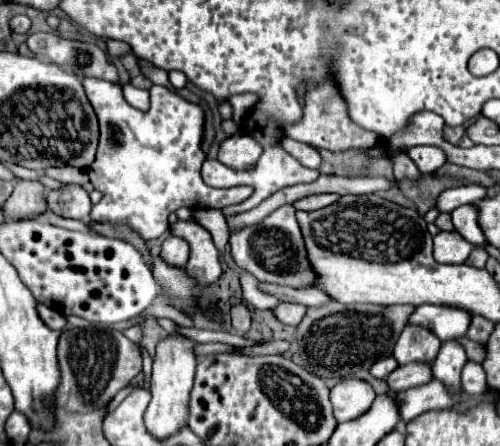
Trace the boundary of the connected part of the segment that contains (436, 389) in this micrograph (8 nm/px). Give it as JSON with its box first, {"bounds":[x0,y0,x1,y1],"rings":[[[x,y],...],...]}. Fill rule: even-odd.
{"bounds":[397,380,463,422],"rings":[[[431,380],[425,386],[417,386],[417,388],[399,392],[397,402],[401,408],[403,422],[411,422],[413,418],[417,418],[423,412],[445,410],[445,408],[453,408],[453,406],[461,404],[463,392],[461,392],[461,396],[449,396],[449,392],[445,392],[445,384],[439,384],[439,380]]]}

